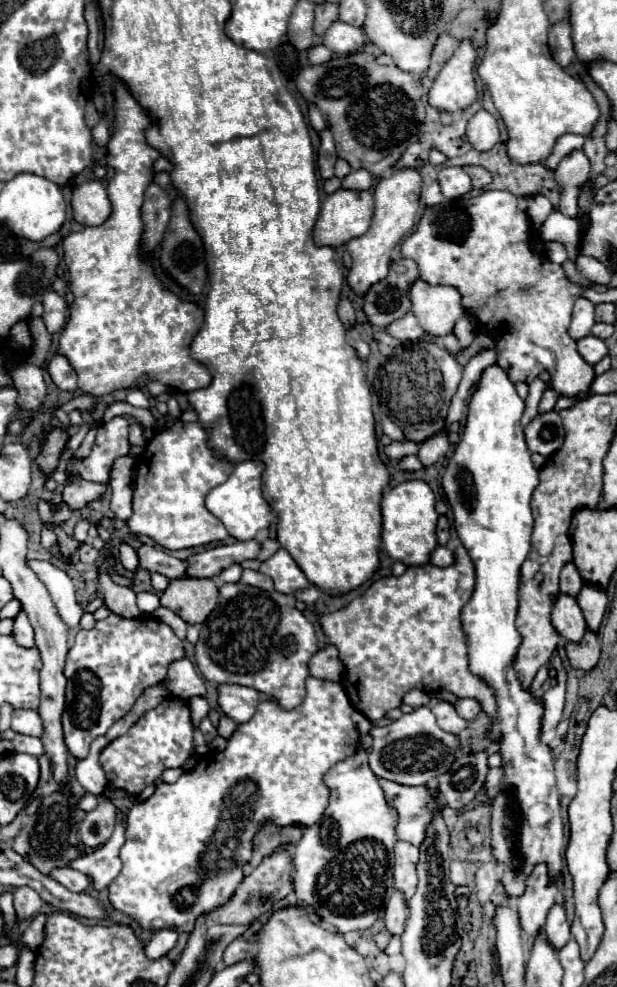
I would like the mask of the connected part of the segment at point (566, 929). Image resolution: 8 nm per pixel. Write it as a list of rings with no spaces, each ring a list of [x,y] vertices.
[[[554,905],[550,909],[546,925],[544,925],[544,931],[548,935],[548,941],[556,949],[564,947],[564,943],[570,939],[570,925],[566,921],[566,909],[564,909],[564,905]]]

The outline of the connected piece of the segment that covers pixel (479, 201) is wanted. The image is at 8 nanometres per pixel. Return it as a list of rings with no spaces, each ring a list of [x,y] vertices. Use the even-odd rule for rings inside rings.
[[[482,191],[478,197],[470,197],[466,201],[456,201],[456,203],[448,203],[448,205],[438,205],[438,207],[428,207],[416,227],[416,231],[402,243],[402,257],[408,257],[408,259],[414,259],[418,263],[418,269],[420,269],[420,279],[424,279],[426,283],[432,283],[432,285],[452,285],[460,291],[462,299],[464,299],[464,309],[476,317],[476,321],[486,327],[490,331],[490,335],[494,337],[496,341],[496,353],[498,353],[498,361],[500,367],[504,367],[510,375],[510,379],[514,383],[524,382],[531,383],[540,373],[540,371],[548,371],[550,373],[550,383],[552,387],[560,393],[560,395],[580,395],[580,397],[586,397],[590,393],[590,383],[594,379],[594,369],[592,365],[588,365],[576,351],[576,341],[568,335],[568,325],[570,325],[570,313],[572,313],[572,305],[574,301],[578,299],[578,295],[582,293],[582,287],[580,285],[574,285],[566,279],[564,271],[560,265],[554,265],[552,261],[548,261],[548,257],[544,253],[538,253],[534,251],[530,245],[528,245],[528,233],[530,231],[530,219],[524,211],[518,209],[516,205],[516,197],[510,193],[510,191]]]

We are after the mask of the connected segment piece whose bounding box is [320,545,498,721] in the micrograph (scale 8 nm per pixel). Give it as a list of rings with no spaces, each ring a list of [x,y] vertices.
[[[458,545],[454,549],[454,555],[456,563],[444,571],[440,571],[440,567],[430,567],[430,563],[422,567],[408,567],[406,573],[400,577],[382,577],[374,581],[370,589],[348,603],[348,607],[322,615],[320,623],[324,635],[328,637],[330,645],[336,645],[336,649],[340,651],[340,661],[346,667],[340,683],[352,705],[370,721],[382,719],[386,711],[400,707],[404,693],[412,689],[428,693],[446,689],[456,697],[474,697],[482,703],[482,711],[490,719],[496,719],[498,705],[494,689],[468,669],[468,639],[460,619],[462,607],[474,593],[476,569],[464,545]]]

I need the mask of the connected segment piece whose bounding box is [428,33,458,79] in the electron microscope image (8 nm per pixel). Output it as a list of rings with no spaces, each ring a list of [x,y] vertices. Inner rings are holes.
[[[448,33],[440,35],[440,39],[436,41],[436,47],[432,51],[432,63],[430,63],[430,69],[428,69],[430,79],[434,79],[440,73],[440,69],[446,65],[446,61],[454,55],[456,47],[458,47],[458,41],[454,37],[450,37]]]

